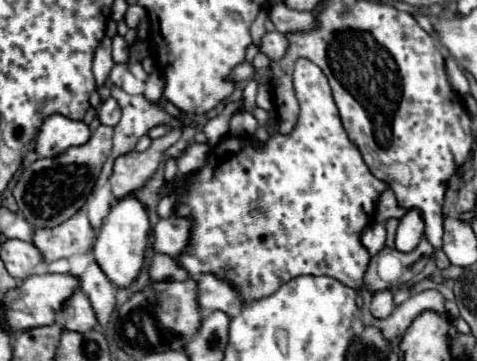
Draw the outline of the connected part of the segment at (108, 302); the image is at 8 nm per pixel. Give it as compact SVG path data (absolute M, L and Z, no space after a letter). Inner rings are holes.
M95 262L89 264L89 268L79 278L81 278L83 290L87 292L87 296L91 300L99 326L109 328L111 314L115 310L115 288L111 286L111 282L105 278L105 274L101 272L101 268Z

